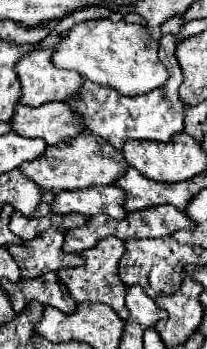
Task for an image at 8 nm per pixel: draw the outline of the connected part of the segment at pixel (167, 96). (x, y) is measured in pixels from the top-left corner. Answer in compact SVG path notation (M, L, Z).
M163 35L161 37L161 47L159 47L159 57L163 65L169 69L169 81L145 95L135 95L135 97L123 97L121 93L115 93L115 89L99 87L93 81L85 81L81 87L81 101L67 101L69 107L77 113L83 115L85 119L85 129L101 135L105 141L109 141L115 149L123 149L125 141L129 139L151 139L151 141L163 141L169 143L173 141L175 135L183 133L185 123L183 123L183 103L177 95L177 89L181 85L181 67L175 57L175 37L173 35Z

